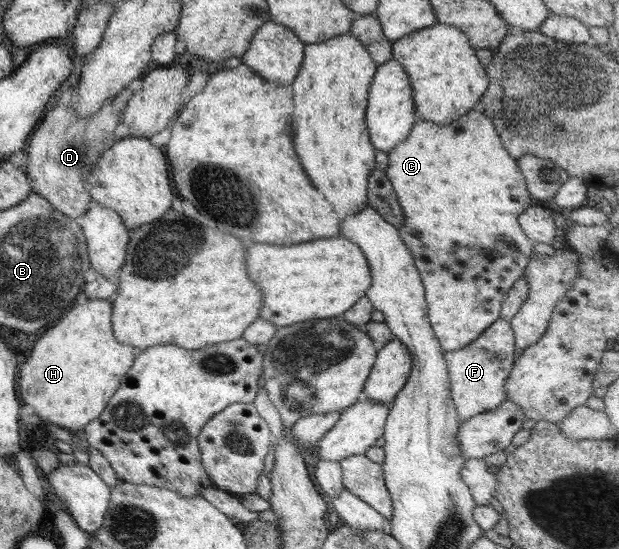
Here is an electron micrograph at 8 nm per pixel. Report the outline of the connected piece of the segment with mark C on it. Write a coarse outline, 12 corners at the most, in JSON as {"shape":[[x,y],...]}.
{"shape":[[491,117],[417,120],[388,153],[431,327],[500,319],[536,200]]}

